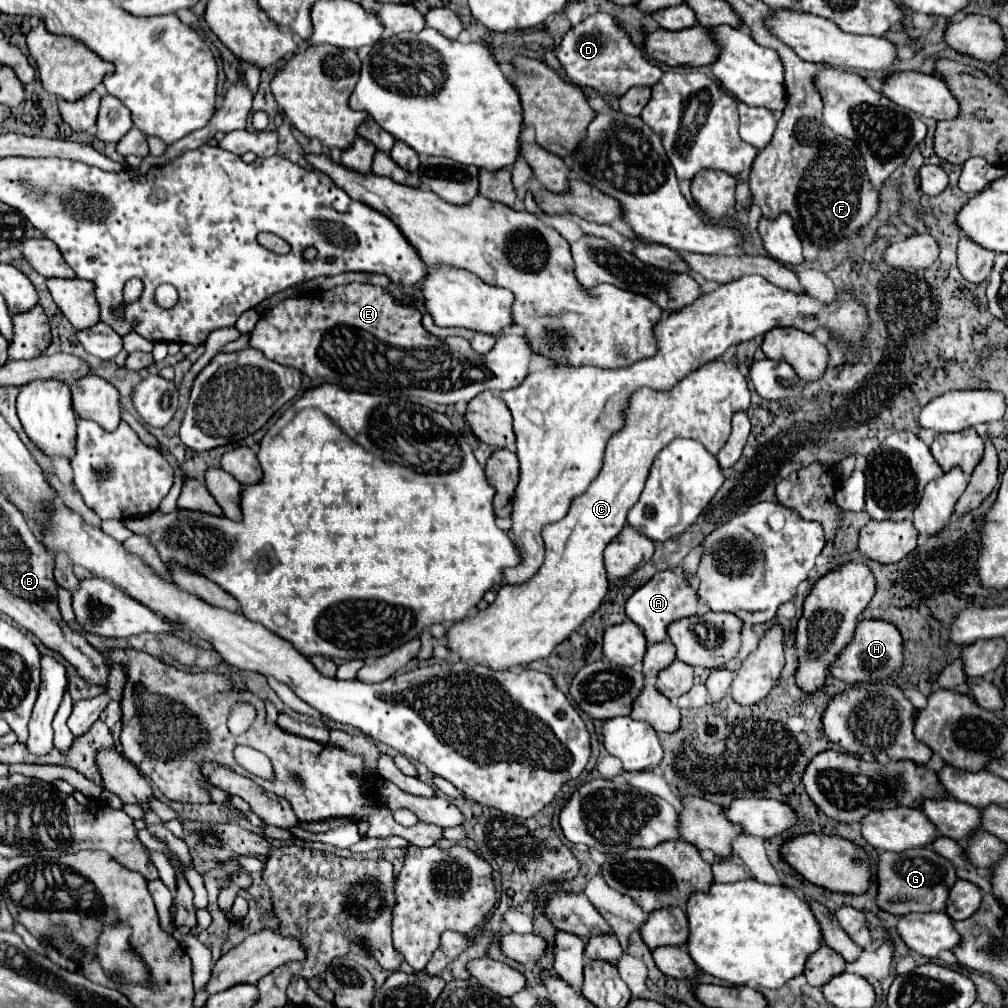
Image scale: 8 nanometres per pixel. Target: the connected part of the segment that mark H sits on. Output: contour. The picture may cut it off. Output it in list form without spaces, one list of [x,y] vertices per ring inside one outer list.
[[[862,619],[856,627],[856,637],[854,641],[838,655],[836,663],[832,663],[830,673],[850,685],[860,685],[860,683],[880,683],[888,681],[894,677],[904,663],[904,643],[900,631],[886,621],[880,619]]]

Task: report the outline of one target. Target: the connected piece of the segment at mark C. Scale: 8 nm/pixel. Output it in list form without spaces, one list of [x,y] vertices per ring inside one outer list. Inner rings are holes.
[[[714,361],[706,363],[702,371],[694,371],[694,375],[688,375],[674,387],[674,391],[662,395],[650,389],[638,389],[632,399],[630,407],[626,409],[626,425],[618,435],[614,435],[604,453],[604,467],[600,475],[590,483],[584,495],[574,499],[570,505],[570,511],[564,519],[556,523],[548,523],[542,529],[542,539],[546,545],[546,561],[540,567],[538,575],[530,583],[522,585],[502,585],[494,603],[488,605],[486,611],[478,611],[476,617],[464,619],[448,627],[446,631],[446,647],[456,653],[462,661],[476,661],[484,663],[494,671],[506,671],[516,665],[526,665],[536,659],[546,659],[556,645],[560,645],[564,639],[572,635],[574,629],[578,629],[588,617],[592,617],[602,599],[608,593],[608,579],[606,579],[606,569],[604,569],[604,559],[602,553],[606,545],[626,527],[626,515],[628,511],[636,505],[644,481],[648,477],[648,471],[654,463],[654,457],[674,439],[686,437],[686,439],[696,439],[702,445],[708,447],[712,455],[716,455],[728,435],[730,435],[730,419],[736,411],[746,411],[750,405],[750,391],[746,385],[746,377],[740,373],[736,363],[724,363],[724,361]]]

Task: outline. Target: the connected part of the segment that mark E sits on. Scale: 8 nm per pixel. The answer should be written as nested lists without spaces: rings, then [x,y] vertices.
[[[350,283],[338,289],[302,295],[294,299],[286,299],[278,303],[274,309],[266,311],[256,327],[250,333],[248,347],[262,351],[268,359],[290,365],[310,379],[322,377],[330,383],[340,383],[346,389],[362,391],[362,393],[378,393],[386,397],[404,397],[404,399],[426,399],[434,403],[458,403],[470,401],[482,391],[500,393],[506,389],[518,387],[528,375],[530,361],[534,351],[526,339],[524,329],[517,325],[506,327],[498,333],[494,351],[486,355],[474,353],[470,345],[462,337],[446,337],[438,339],[430,335],[422,323],[422,315],[414,307],[402,307],[394,303],[394,297],[388,289],[376,285],[358,285]]]

